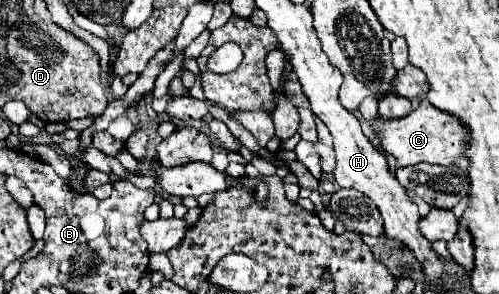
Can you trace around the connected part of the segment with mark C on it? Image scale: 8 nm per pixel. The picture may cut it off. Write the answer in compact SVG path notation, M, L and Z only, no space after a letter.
M427 100L419 102L417 110L411 110L407 116L399 120L383 120L373 118L371 130L379 138L379 150L383 154L395 156L399 166L415 166L419 162L429 164L453 164L457 156L463 156L463 126L459 126L457 118L451 118L451 114L443 114L441 110L435 110Z

